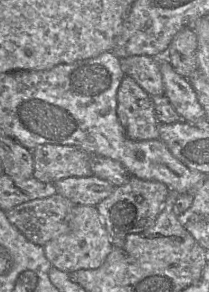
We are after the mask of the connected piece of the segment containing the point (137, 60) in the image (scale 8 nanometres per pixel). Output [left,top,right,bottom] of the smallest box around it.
[121,55,165,95]

